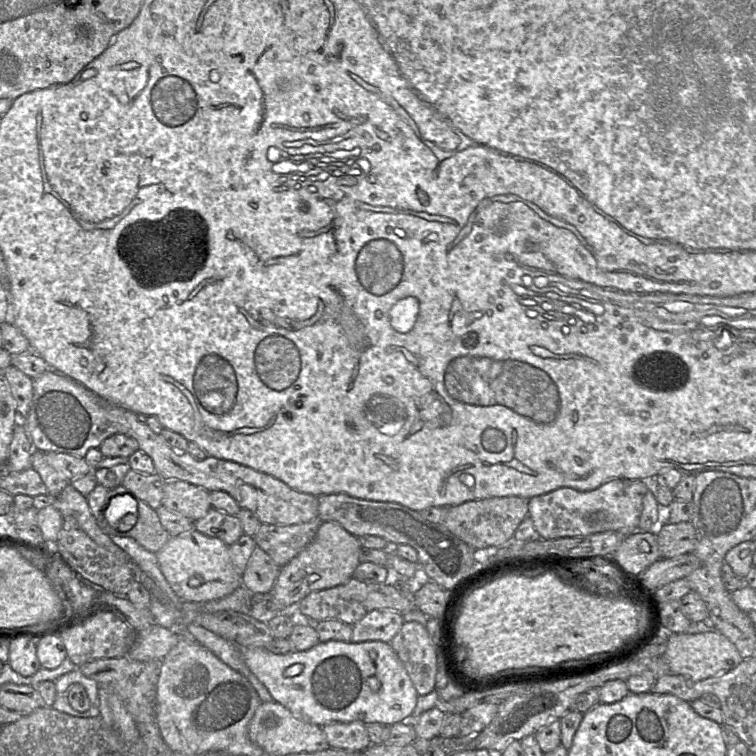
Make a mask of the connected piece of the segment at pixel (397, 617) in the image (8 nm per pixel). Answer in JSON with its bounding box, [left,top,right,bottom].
[351,609,404,643]

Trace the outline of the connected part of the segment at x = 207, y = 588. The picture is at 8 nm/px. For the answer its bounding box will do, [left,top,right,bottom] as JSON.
[156,528,242,602]

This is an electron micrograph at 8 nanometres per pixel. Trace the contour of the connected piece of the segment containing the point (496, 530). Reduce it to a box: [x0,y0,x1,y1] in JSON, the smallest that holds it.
[443,496,529,550]

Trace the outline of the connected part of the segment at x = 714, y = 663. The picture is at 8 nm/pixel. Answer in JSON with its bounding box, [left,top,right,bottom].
[664,630,743,681]

